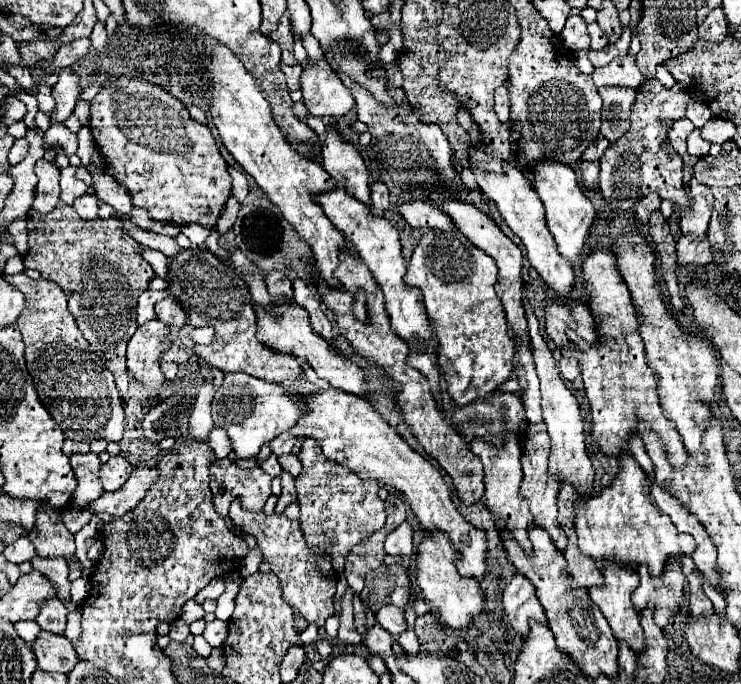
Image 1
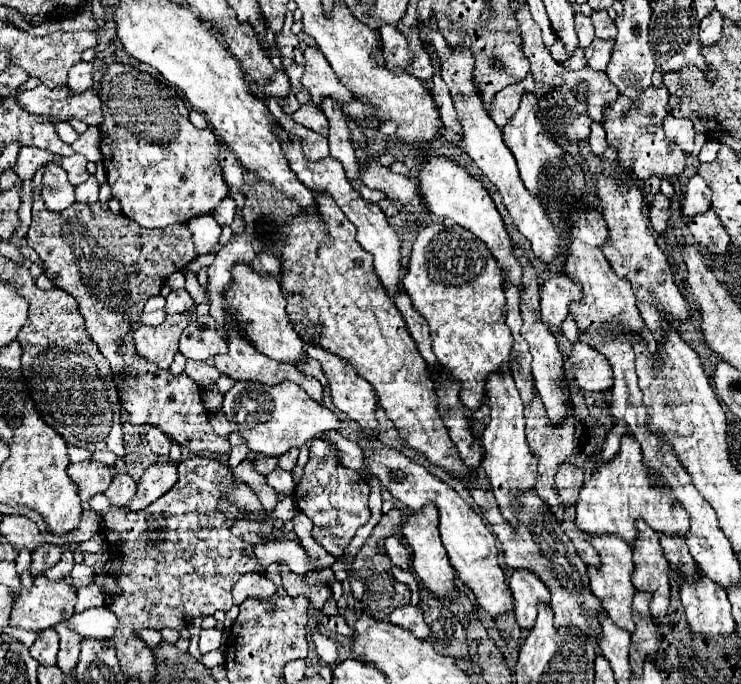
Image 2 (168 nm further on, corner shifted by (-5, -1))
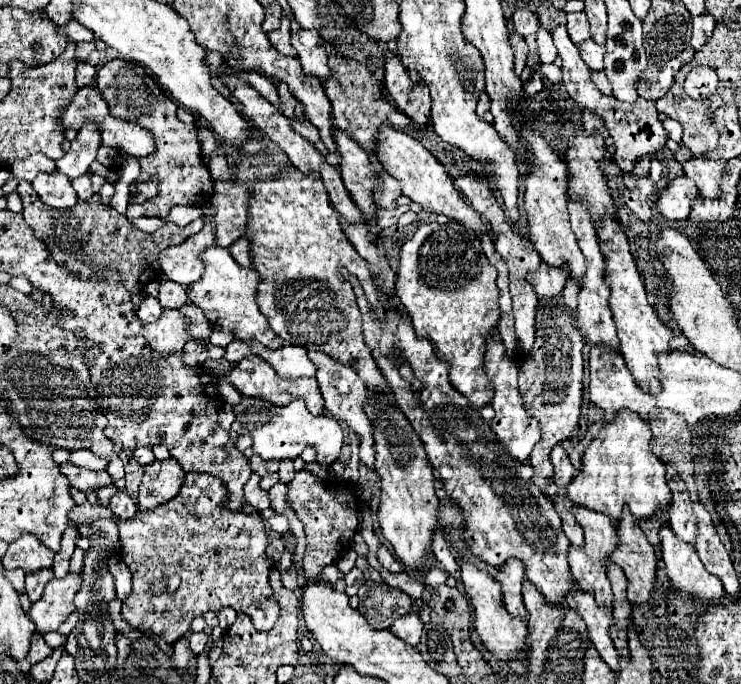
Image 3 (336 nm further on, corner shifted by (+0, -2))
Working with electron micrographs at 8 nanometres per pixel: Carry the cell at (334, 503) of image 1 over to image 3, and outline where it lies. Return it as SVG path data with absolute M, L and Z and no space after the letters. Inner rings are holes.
M297 471L295 473L295 479L287 485L287 503L289 507L295 511L297 519L303 523L303 529L305 529L305 537L307 537L307 549L305 549L305 555L303 555L303 571L305 571L305 577L311 581L315 579L323 567L335 563L349 547L351 547L351 541L353 541L353 535L357 533L357 513L359 513L359 499L355 495L355 485L349 485L349 483L343 483L339 481L337 485L333 483L321 483L315 475L311 475L309 471Z

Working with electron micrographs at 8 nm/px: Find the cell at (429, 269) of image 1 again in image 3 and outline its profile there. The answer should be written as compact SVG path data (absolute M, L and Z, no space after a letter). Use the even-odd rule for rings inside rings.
M457 221L445 225L425 223L419 225L415 235L401 247L401 263L397 271L395 295L409 313L415 333L433 345L433 353L449 363L449 383L469 399L469 403L479 409L487 405L493 397L493 385L483 371L483 355L487 345L487 333L497 328L501 311L498 305L499 289L495 285L495 269L489 265L487 257L481 253L481 243L475 231L465 229Z

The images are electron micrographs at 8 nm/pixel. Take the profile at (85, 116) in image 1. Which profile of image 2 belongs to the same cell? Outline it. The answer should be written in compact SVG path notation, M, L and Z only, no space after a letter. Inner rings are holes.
M88 126L84 134L78 136L78 140L71 145L76 154L82 154L90 162L100 162L100 130L95 126Z

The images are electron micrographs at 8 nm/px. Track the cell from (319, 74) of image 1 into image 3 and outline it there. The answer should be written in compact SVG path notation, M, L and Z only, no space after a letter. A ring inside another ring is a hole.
M301 29L293 33L291 45L297 49L297 57L301 59L301 67L305 73L319 77L321 81L331 75L327 67L327 53L321 47L321 37L317 29L311 29L311 31Z

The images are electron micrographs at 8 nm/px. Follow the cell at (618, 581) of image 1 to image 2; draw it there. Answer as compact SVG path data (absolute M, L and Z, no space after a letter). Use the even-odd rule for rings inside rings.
M598 536L598 540L592 540L592 546L600 554L602 568L600 570L588 568L590 590L602 602L602 608L606 610L606 614L612 618L614 624L618 624L620 628L628 632L634 632L636 626L632 622L632 600L636 594L636 588L632 586L632 574L634 574L632 548L624 540L618 540L616 536Z

